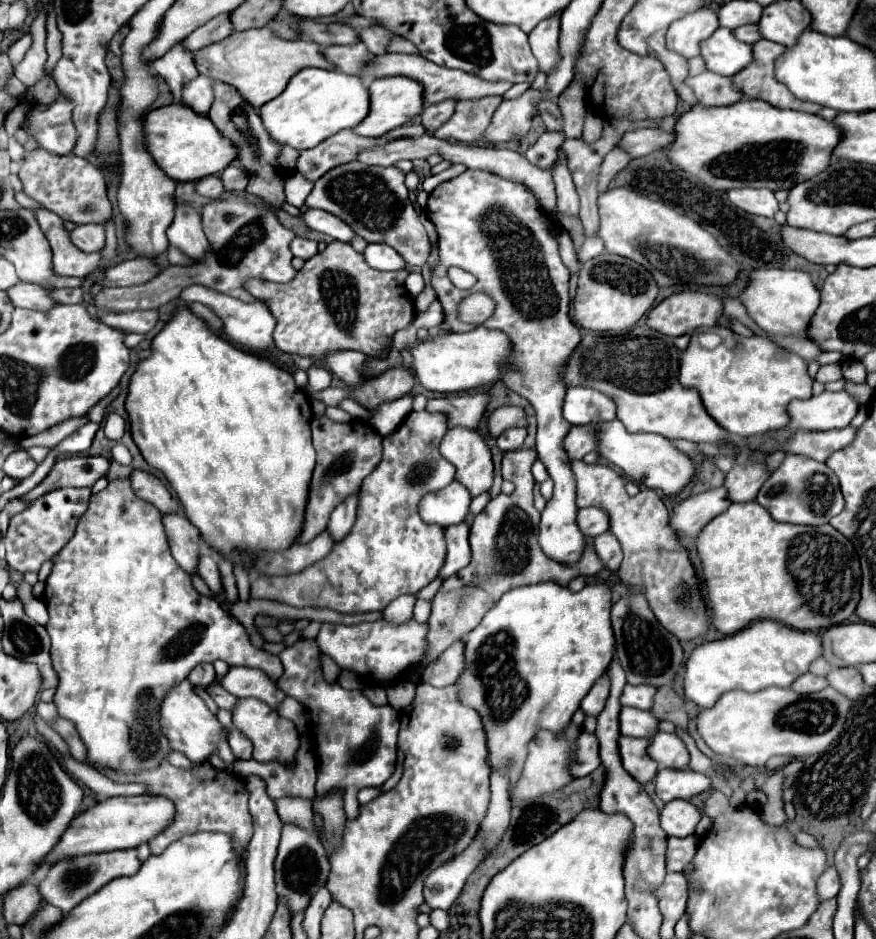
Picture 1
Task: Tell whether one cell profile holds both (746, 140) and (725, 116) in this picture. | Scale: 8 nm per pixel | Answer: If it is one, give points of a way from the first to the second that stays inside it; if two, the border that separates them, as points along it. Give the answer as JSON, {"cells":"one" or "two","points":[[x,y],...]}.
{"cells":"one","points":[[734,131]]}

